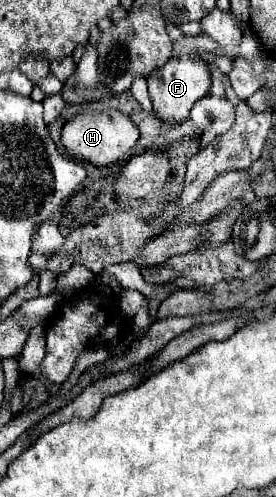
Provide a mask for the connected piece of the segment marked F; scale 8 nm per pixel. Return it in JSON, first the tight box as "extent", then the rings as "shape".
{"extent":[148,56,212,122],"shape":[[[198,56],[170,58],[160,66],[152,76],[148,76],[148,94],[154,106],[154,112],[164,122],[182,122],[188,118],[190,108],[210,92],[212,76],[208,64]]]}

